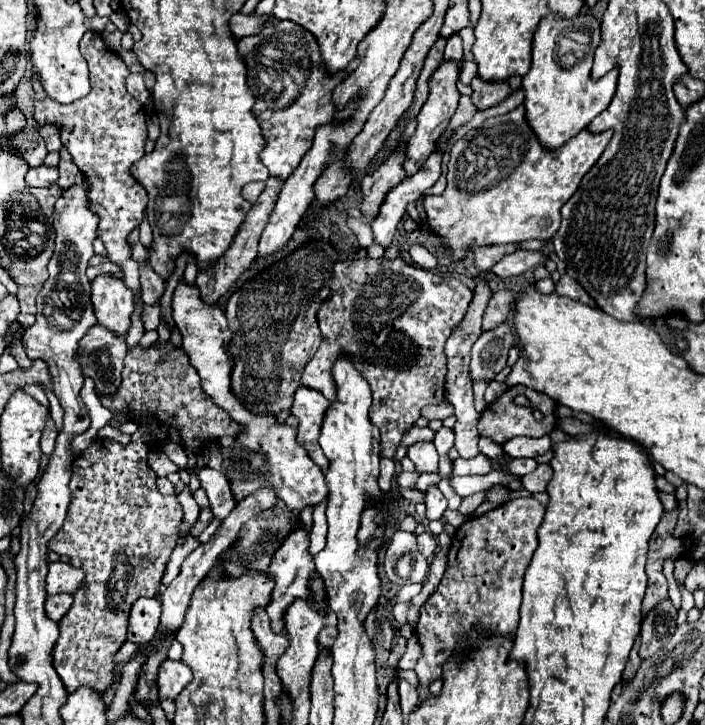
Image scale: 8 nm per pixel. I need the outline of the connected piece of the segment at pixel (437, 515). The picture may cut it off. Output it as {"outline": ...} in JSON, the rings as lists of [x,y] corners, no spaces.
{"outline":[[[437,484],[429,486],[425,494],[427,494],[427,496],[425,496],[425,504],[427,504],[427,518],[429,518],[429,520],[441,520],[443,512],[447,510],[447,500],[445,500],[445,496],[441,494],[439,486],[437,486]]]}

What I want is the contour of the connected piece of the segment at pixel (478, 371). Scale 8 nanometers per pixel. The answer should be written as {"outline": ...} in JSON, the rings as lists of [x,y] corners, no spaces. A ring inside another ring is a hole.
{"outline":[[[503,322],[495,330],[483,332],[471,350],[471,378],[493,380],[495,374],[503,370],[513,344],[515,334],[507,322]]]}

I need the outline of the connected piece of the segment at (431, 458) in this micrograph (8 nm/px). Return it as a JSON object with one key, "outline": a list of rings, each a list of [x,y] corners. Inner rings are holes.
{"outline":[[[417,442],[407,448],[407,456],[415,462],[417,472],[437,472],[437,450],[433,442]]]}

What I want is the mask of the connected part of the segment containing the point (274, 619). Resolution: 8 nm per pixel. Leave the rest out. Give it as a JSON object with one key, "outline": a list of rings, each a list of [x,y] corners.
{"outline":[[[301,522],[299,526],[295,526],[295,530],[291,530],[291,534],[287,534],[283,546],[279,546],[279,550],[275,552],[275,558],[271,560],[267,572],[275,576],[275,588],[271,594],[271,602],[267,606],[267,614],[271,618],[271,628],[275,632],[283,632],[283,612],[295,598],[309,598],[309,578],[315,574],[315,562],[309,554],[309,532]]]}

